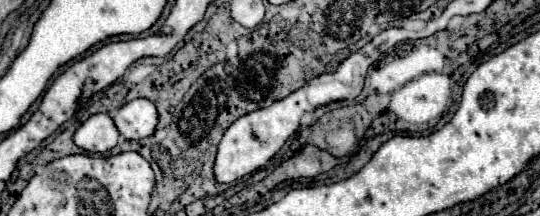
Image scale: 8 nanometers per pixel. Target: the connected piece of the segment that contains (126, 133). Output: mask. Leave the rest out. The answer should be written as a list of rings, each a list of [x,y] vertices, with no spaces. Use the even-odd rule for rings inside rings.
[[[136,98],[118,110],[114,122],[124,138],[140,140],[156,130],[158,112],[150,100]]]

